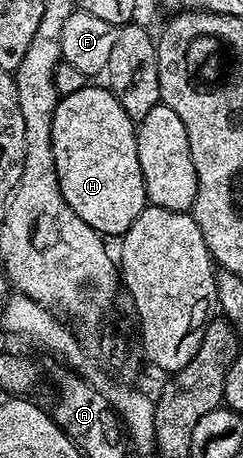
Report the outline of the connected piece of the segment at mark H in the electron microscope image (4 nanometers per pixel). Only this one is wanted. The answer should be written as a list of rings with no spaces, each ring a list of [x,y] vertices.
[[[87,85],[76,93],[59,98],[54,110],[54,120],[50,126],[50,144],[64,201],[68,201],[71,209],[99,235],[121,237],[126,234],[132,221],[140,217],[142,210],[148,206],[148,200],[138,160],[135,120],[130,119],[128,113],[124,113],[114,92],[105,86],[102,87]]]

